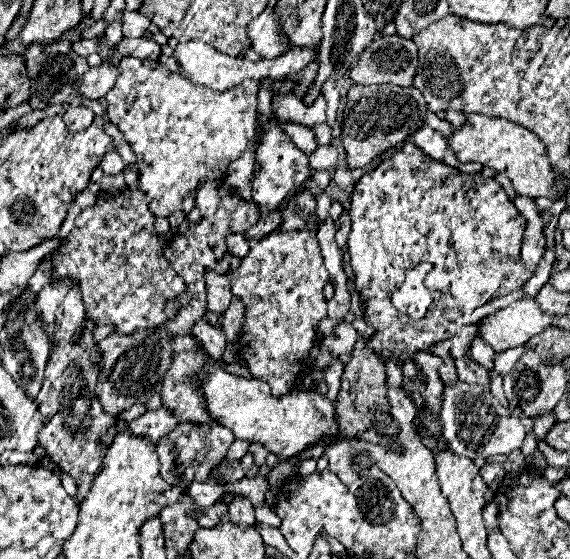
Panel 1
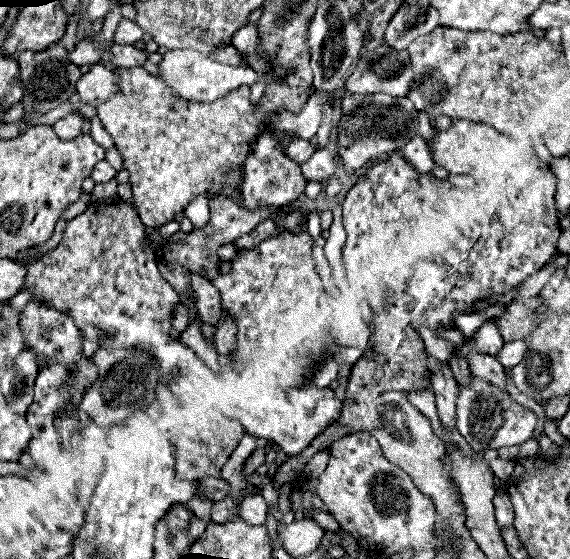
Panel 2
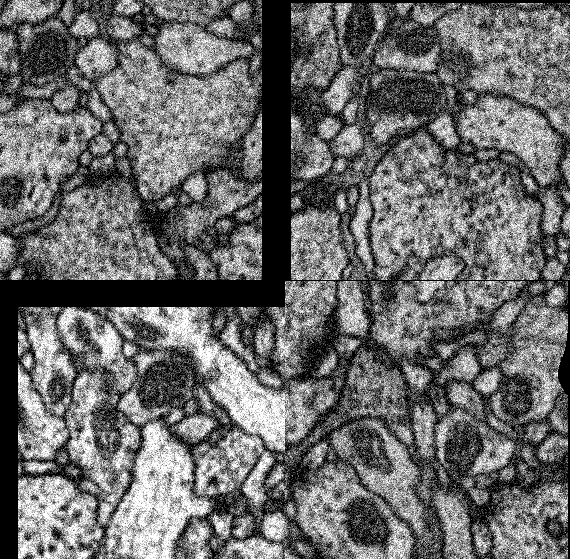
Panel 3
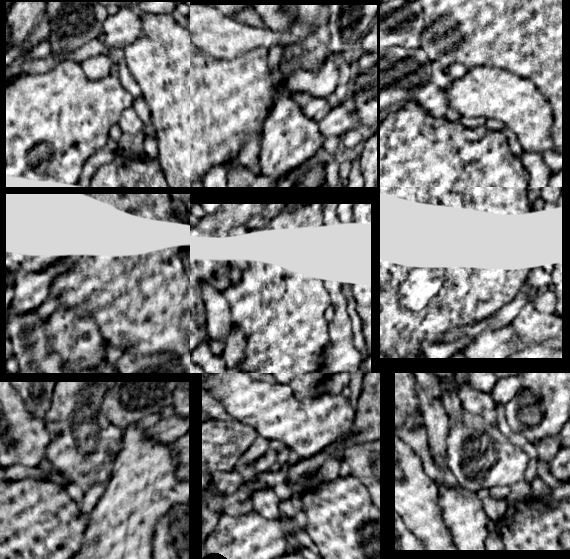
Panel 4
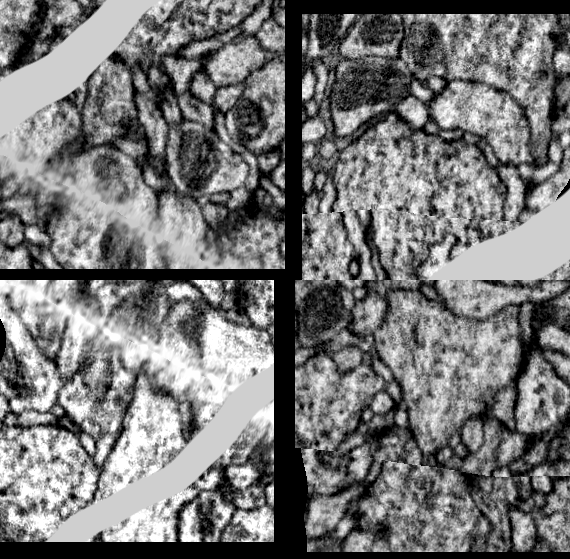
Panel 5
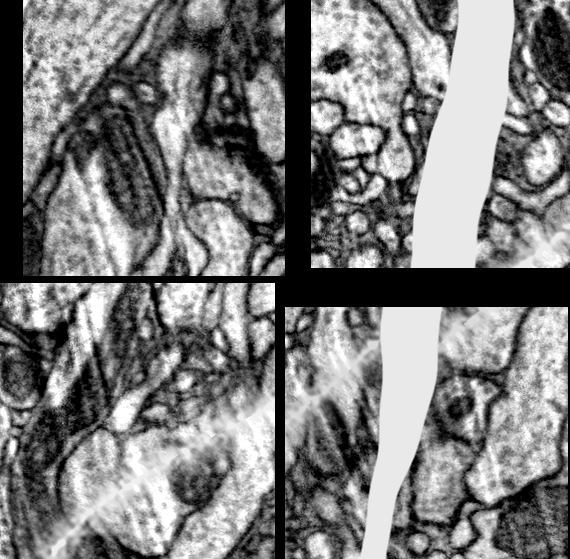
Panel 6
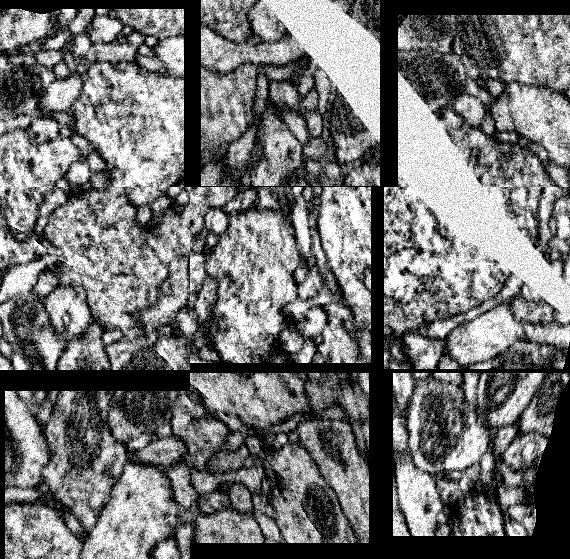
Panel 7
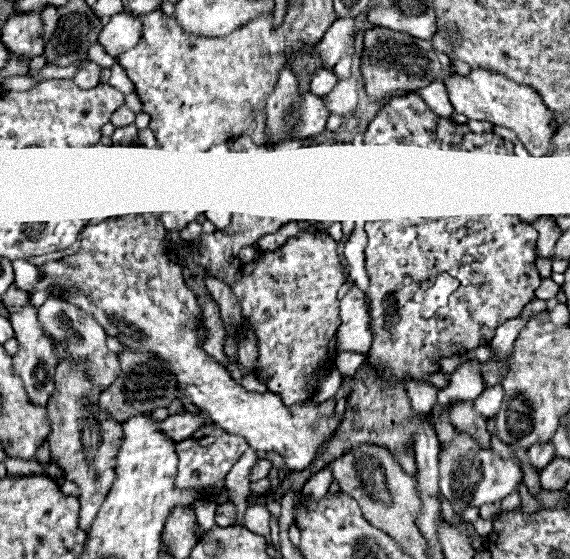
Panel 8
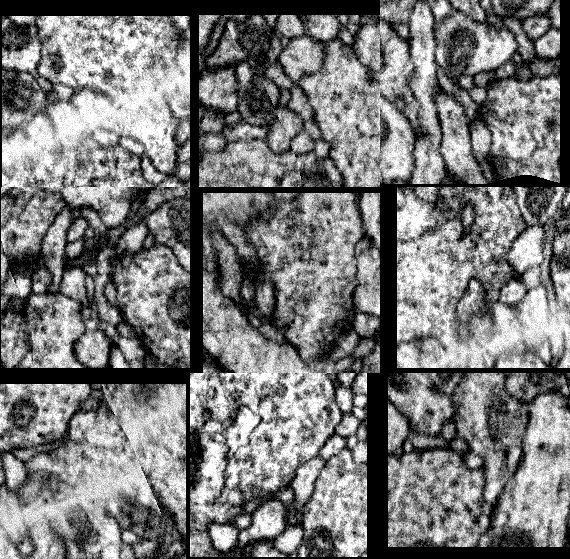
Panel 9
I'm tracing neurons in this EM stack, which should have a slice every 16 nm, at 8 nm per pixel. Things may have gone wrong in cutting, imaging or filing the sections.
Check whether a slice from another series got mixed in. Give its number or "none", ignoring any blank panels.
6

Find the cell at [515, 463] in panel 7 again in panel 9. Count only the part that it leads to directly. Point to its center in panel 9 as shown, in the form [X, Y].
[554, 42]

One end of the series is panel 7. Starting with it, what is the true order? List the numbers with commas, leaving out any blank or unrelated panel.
7, 1, 5, 4, 2, 3, 8, 9

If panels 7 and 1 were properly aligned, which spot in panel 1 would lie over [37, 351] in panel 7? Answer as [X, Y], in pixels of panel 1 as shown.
[27, 349]

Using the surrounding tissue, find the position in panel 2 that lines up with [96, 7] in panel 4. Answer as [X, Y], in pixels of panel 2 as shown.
[68, 68]

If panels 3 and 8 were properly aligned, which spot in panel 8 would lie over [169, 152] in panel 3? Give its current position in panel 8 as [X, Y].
[191, 121]

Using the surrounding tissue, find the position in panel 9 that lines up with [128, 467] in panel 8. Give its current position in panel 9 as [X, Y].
[534, 447]

